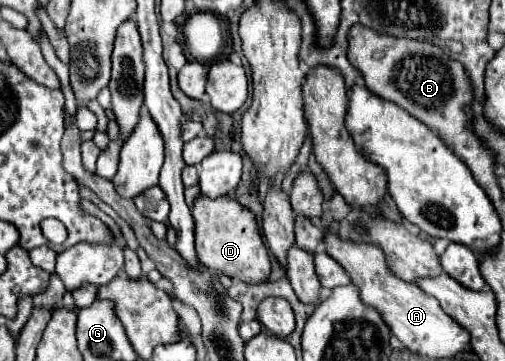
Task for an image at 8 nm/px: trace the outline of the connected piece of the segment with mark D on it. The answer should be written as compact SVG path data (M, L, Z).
M199 195L193 201L191 213L195 217L195 247L201 265L249 285L261 283L269 277L269 255L261 241L255 215L249 209L241 207L235 199L229 197L209 199L205 195Z

